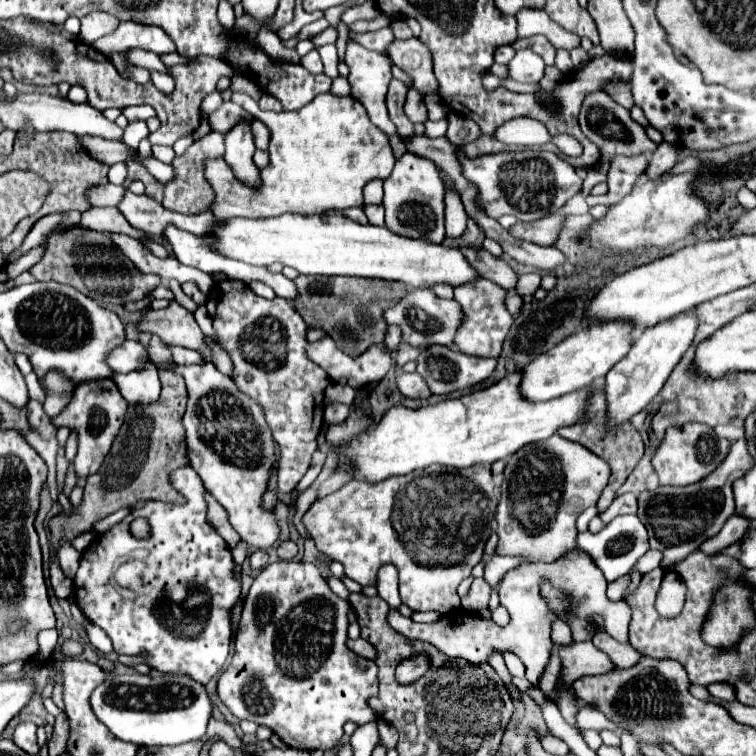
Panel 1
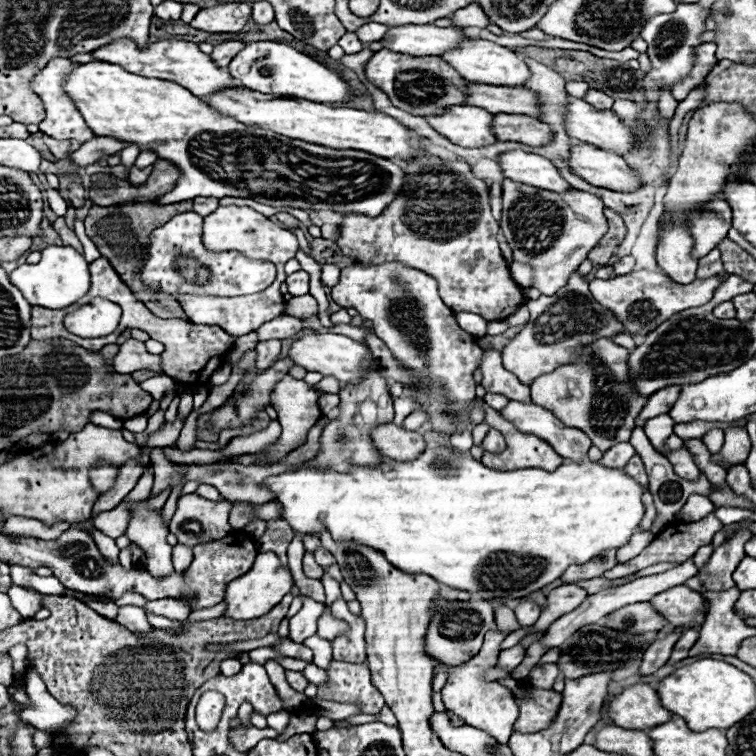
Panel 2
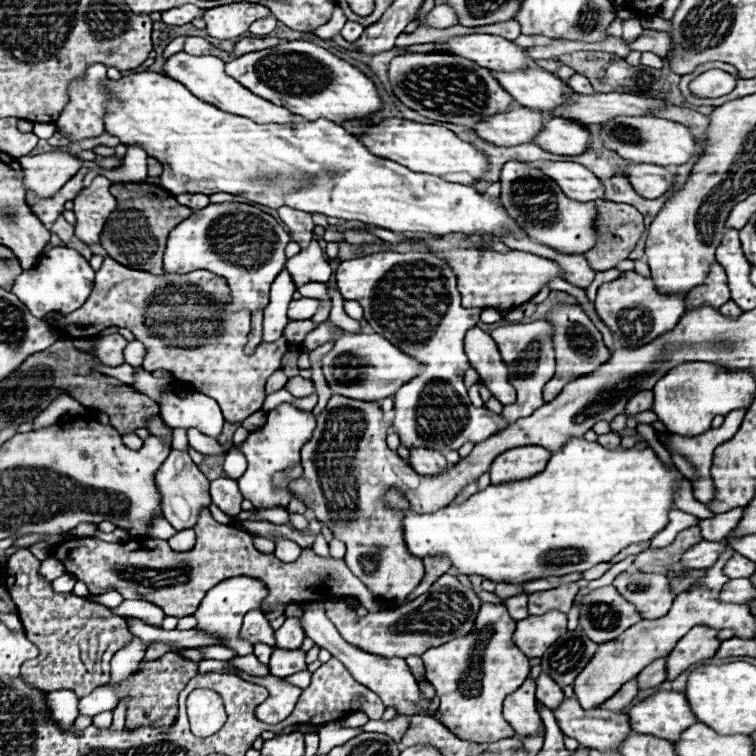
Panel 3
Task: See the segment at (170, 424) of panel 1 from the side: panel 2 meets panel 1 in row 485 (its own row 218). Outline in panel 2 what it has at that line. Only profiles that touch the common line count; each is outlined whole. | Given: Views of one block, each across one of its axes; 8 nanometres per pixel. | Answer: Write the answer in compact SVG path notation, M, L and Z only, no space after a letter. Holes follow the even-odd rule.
M122 202L122 204L114 204L114 206L92 206L86 216L88 238L98 246L100 254L110 260L110 264L120 274L120 278L124 282L128 282L128 286L132 288L136 298L140 298L142 302L156 300L156 306L150 306L150 310L162 318L170 318L170 316L186 318L186 314L180 308L178 300L174 300L170 294L152 290L150 286L144 286L138 274L144 268L144 262L148 258L146 246L148 246L150 232L156 230L158 226L162 226L164 222L168 222L172 216L190 212L190 210L192 210L192 202L174 202L174 204L166 204L166 206L158 206L156 202Z

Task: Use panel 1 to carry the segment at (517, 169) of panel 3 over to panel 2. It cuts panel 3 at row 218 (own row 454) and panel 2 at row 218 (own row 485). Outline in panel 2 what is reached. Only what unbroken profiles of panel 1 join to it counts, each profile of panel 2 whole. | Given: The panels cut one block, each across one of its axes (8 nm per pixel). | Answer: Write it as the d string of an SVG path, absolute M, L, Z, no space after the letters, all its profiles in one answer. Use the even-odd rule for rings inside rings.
M504 180L502 232L514 252L514 260L534 266L534 288L544 296L556 294L568 284L570 274L586 260L588 252L608 232L608 222L602 214L604 204L598 196L570 190L566 194L532 188L520 182Z

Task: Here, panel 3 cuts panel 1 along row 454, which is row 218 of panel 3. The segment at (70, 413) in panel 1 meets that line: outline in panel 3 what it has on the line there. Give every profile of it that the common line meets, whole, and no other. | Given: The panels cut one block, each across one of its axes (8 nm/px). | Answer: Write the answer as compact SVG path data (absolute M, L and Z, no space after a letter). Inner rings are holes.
M96 176L88 188L82 188L74 198L76 214L76 236L86 244L98 244L104 222L112 210L116 210L116 200L108 192L110 180Z

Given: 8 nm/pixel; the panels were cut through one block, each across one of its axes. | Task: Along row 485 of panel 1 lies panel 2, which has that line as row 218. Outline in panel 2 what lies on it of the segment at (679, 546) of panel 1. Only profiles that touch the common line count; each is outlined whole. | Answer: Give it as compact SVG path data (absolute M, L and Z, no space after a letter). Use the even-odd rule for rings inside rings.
M724 200L710 202L702 212L690 216L690 232L696 240L694 256L702 258L714 250L732 228L732 208Z

